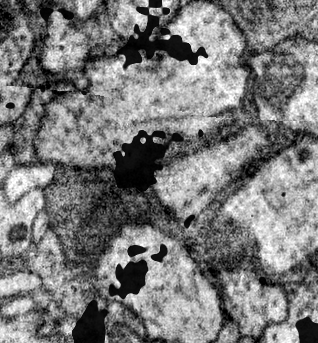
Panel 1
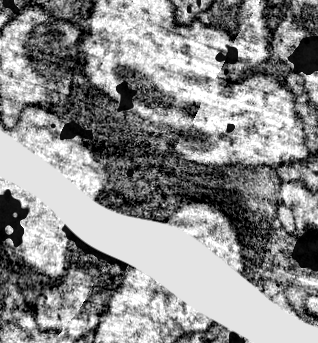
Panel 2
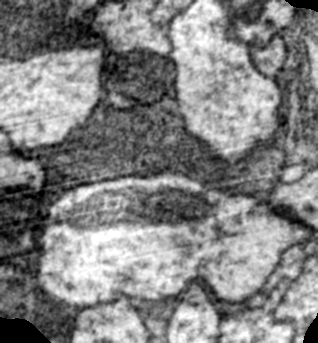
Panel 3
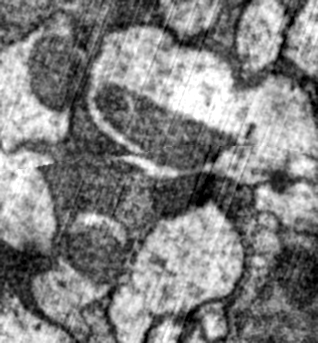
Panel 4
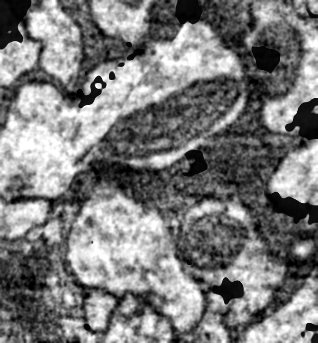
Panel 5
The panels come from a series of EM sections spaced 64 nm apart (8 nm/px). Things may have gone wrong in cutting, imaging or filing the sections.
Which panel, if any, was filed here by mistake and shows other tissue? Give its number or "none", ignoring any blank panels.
none

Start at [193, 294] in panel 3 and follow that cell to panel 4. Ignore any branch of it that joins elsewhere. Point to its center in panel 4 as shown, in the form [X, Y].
[258, 33]

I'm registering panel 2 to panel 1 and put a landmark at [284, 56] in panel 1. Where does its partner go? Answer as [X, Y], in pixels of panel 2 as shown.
[39, 32]

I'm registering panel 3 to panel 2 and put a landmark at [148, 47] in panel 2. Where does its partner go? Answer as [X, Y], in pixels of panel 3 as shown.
[96, 250]

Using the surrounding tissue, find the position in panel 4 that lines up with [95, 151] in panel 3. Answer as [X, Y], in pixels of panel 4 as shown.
[80, 167]

